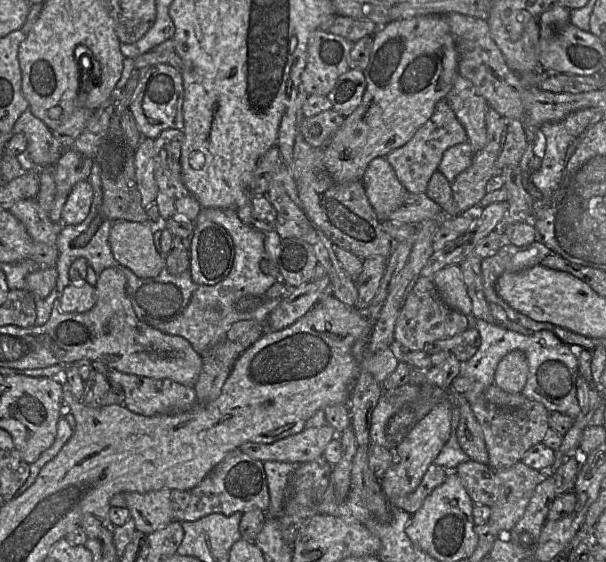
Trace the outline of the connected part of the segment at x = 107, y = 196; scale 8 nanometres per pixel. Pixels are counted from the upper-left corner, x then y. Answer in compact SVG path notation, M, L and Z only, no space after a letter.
M113 112L108 131L99 145L94 160L100 167L102 188L101 217L95 218L87 230L77 237L76 245L78 247L83 247L89 243L103 220L127 220L130 222L143 223L149 219L142 206L141 195L137 187L135 149L127 143L124 137L121 129L121 115L115 115Z

